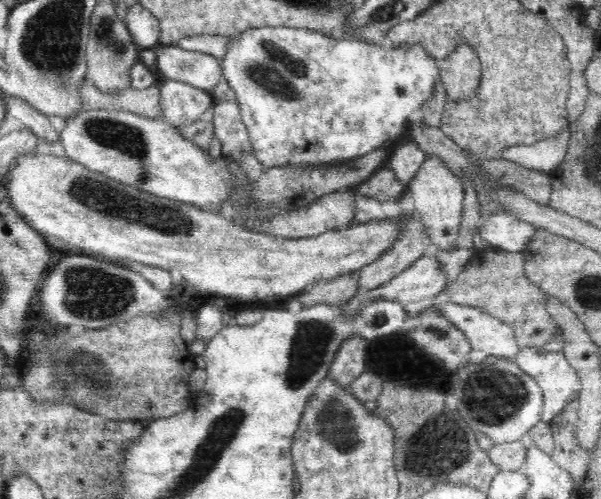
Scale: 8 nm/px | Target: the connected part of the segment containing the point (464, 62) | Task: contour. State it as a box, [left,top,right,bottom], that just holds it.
[439,42,482,101]

